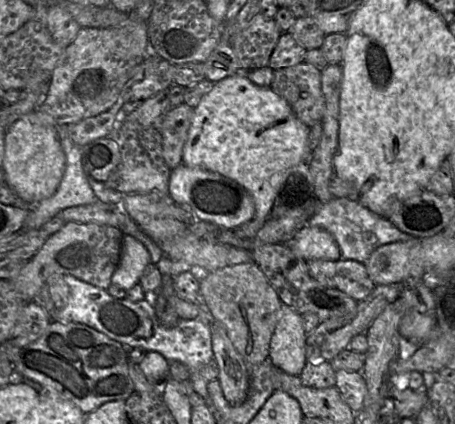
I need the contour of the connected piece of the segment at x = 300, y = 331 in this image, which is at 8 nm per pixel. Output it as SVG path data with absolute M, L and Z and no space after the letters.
M282 303L270 342L269 361L288 374L299 376L307 363L306 338L302 315Z

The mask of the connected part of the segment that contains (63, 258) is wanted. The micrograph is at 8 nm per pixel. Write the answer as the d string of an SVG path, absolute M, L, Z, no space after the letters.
M66 223L58 232L49 236L38 253L22 268L19 275L10 279L16 291L22 296L24 303L32 302L41 287L47 286L47 281L53 275L71 275L83 282L107 290L112 284L112 276L119 264L124 234L118 228L95 223Z

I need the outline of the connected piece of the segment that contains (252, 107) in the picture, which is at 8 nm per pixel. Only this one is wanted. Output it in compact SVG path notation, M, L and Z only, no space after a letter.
M239 72L215 83L194 108L182 164L218 173L243 186L255 205L253 220L262 228L291 170L308 162L309 134L310 128L297 118L284 98L271 87L255 85Z

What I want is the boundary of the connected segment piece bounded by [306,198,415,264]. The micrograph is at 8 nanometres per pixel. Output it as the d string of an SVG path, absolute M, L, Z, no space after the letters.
M334 198L320 203L306 226L325 229L335 239L342 261L357 261L365 264L374 250L386 244L405 242L415 237L400 231L388 218L379 216L363 207L358 201L347 198Z

